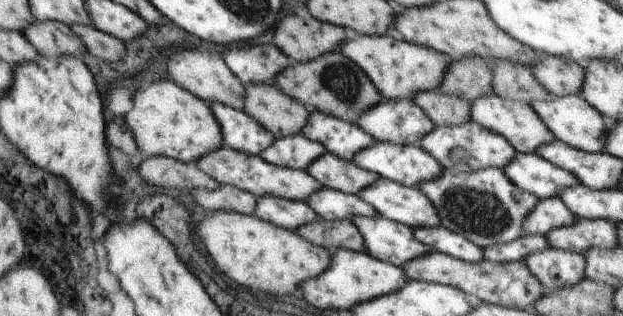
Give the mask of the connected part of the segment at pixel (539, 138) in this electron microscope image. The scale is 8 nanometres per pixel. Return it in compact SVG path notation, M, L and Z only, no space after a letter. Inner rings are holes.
M495 94L481 96L481 98L477 98L471 104L471 119L483 126L483 128L488 128L489 132L504 136L505 140L508 140L509 144L513 145L517 153L533 154L541 144L551 144L556 139L552 129L541 120L541 117L532 108L532 105L524 102L505 100L505 98L501 98Z

